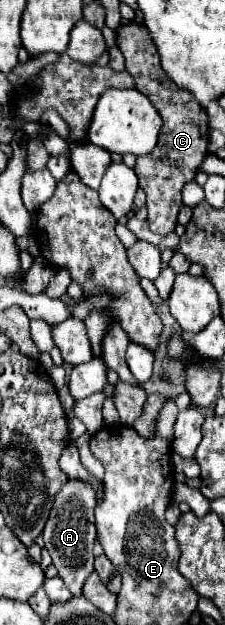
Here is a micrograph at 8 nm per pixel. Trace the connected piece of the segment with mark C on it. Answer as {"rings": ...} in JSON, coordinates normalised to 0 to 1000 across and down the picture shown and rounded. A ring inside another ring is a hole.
{"rings":[[[609,37],[538,40],[520,46],[520,72],[556,88],[573,117],[600,123],[600,139],[680,162],[680,168],[724,187],[707,229],[680,238],[680,245],[609,254],[600,277],[618,283],[618,299],[653,309],[653,341],[662,341],[671,366],[707,376],[742,376],[787,360],[813,296],[867,286],[902,254],[920,251],[929,190],[911,174],[858,155],[858,149],[796,142],[787,136],[769,136],[769,130],[751,130],[742,117],[716,110],[698,75],[662,59],[644,40],[609,40]]]}

